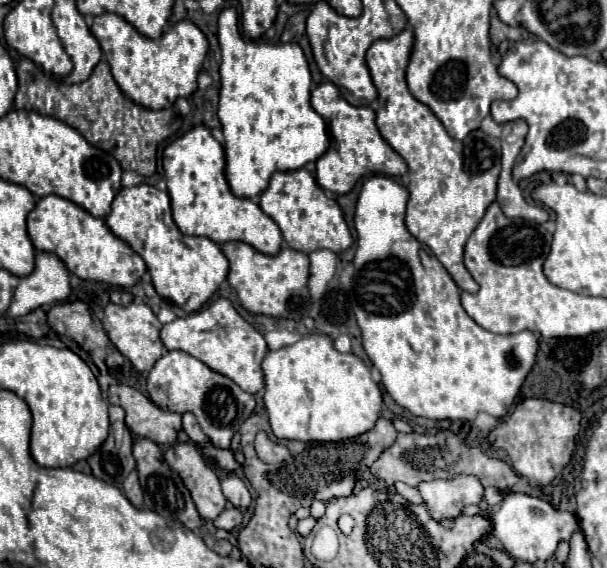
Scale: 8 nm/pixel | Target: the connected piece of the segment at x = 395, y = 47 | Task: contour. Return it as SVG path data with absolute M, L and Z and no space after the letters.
M406 27L394 39L380 39L372 43L366 53L366 63L378 89L376 125L382 137L392 145L396 153L404 157L410 167L410 201L406 209L408 231L434 251L434 255L454 277L460 289L476 293L478 283L468 275L462 257L468 237L478 227L488 205L496 199L496 185L502 169L500 139L494 139L476 129L472 133L472 145L470 135L464 141L456 141L446 133L440 119L424 103L412 97L406 85L406 67L410 61L412 45L414 31Z

